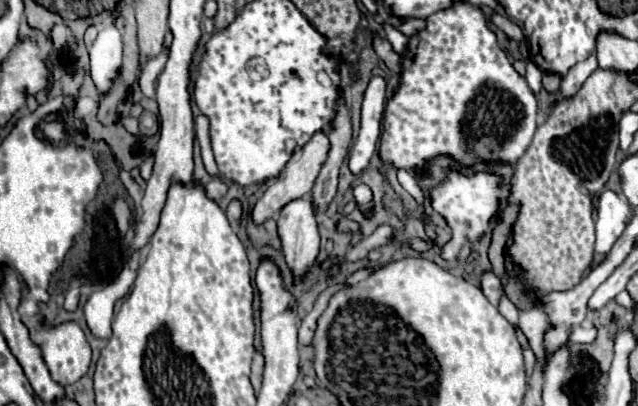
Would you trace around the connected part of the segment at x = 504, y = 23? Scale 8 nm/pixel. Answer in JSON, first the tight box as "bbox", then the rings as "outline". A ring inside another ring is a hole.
{"bbox":[494,16,524,42],"outline":[[[494,16],[494,24],[496,24],[506,36],[510,36],[512,40],[516,40],[516,42],[522,42],[522,40],[524,40],[524,32],[522,32],[520,26],[514,24],[510,18],[506,18],[506,16]]]}

